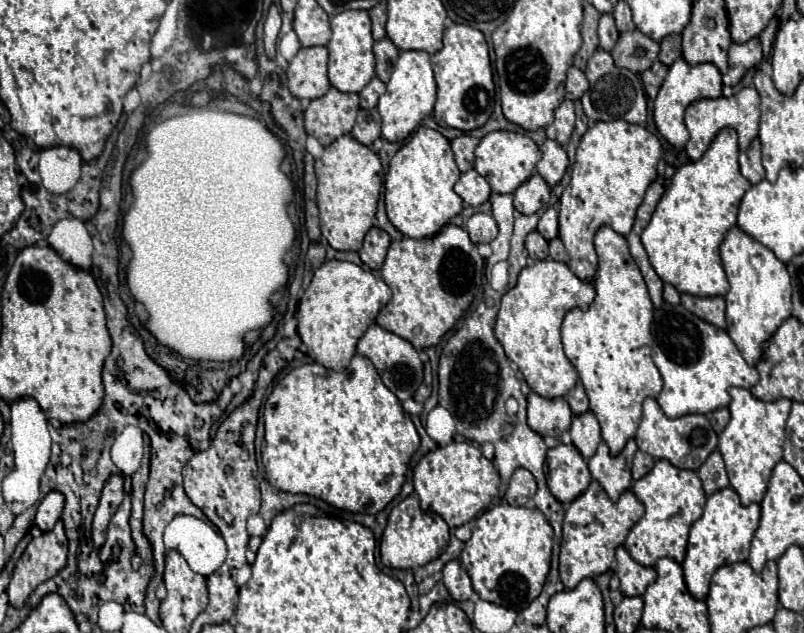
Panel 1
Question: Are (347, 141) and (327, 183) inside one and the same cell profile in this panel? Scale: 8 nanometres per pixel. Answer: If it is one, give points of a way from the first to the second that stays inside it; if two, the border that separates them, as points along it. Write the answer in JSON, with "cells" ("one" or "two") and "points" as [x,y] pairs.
{"cells":"one","points":[[337,170],[324,175]]}

